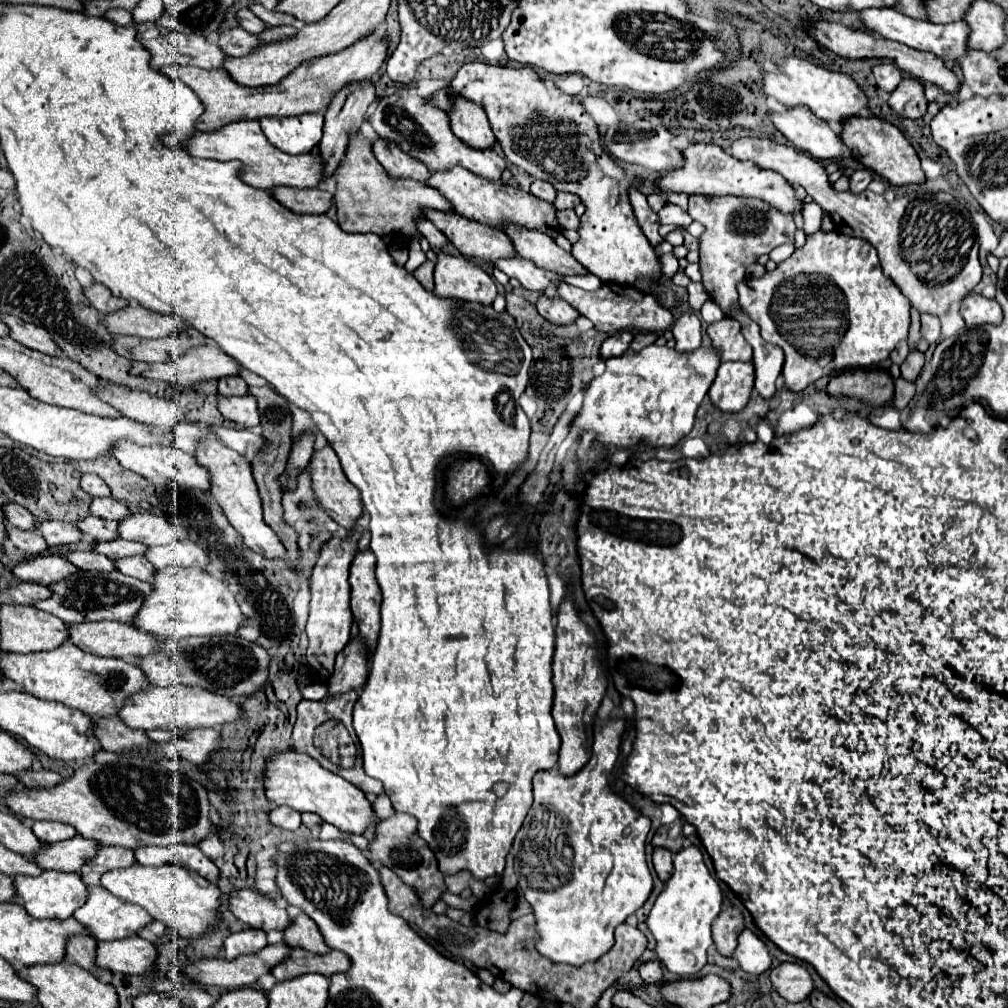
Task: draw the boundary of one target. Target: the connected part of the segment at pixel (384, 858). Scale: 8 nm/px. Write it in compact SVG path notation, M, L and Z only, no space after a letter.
M396 813L388 819L384 819L378 827L376 827L376 839L370 843L370 853L368 859L370 861L380 861L382 865L390 867L396 875L402 877L402 881L410 887L414 887L420 893L420 899L424 903L424 907L432 907L434 901L442 895L444 887L444 875L440 875L438 869L438 861L432 853L432 849L428 849L428 845L422 841L422 837L418 835L418 821L412 815L404 815L404 813Z

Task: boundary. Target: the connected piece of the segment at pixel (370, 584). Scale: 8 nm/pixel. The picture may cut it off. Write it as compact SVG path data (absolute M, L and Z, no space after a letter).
M358 551L350 567L350 587L352 587L352 613L358 623L358 631L368 643L368 653L376 647L376 637L380 631L380 589L376 589L374 579L376 557L372 551Z

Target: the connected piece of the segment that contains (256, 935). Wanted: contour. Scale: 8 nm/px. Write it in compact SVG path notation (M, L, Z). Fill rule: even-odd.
M248 929L240 933L232 933L224 939L224 959L234 961L242 955L254 955L268 945L266 933L260 929Z

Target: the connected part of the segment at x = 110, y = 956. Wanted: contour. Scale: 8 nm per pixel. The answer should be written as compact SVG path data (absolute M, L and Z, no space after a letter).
M128 937L124 941L100 941L96 965L110 969L112 973L144 975L154 967L158 949L152 941L142 937Z

